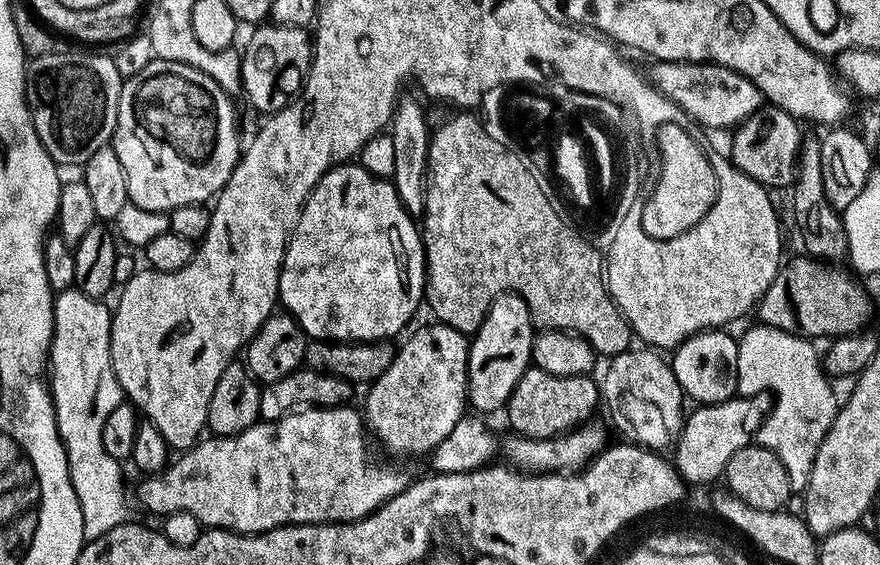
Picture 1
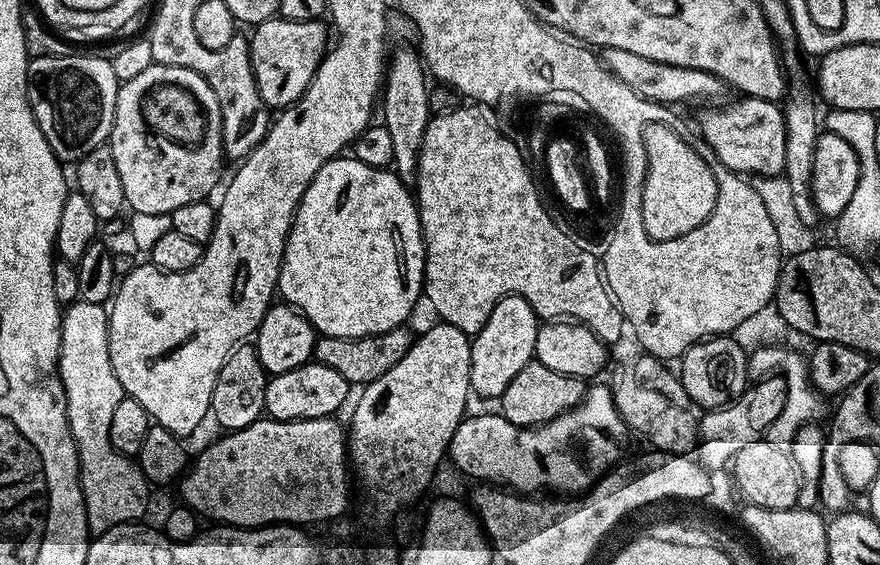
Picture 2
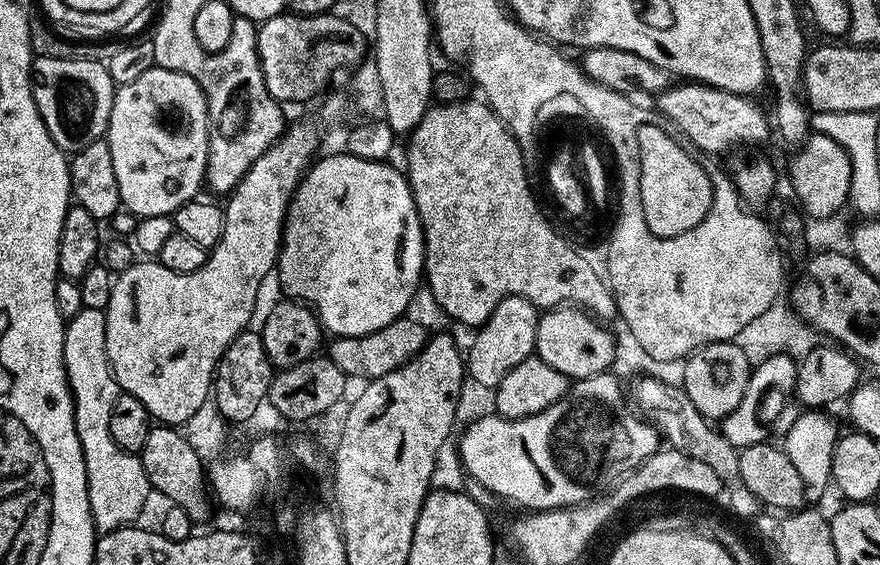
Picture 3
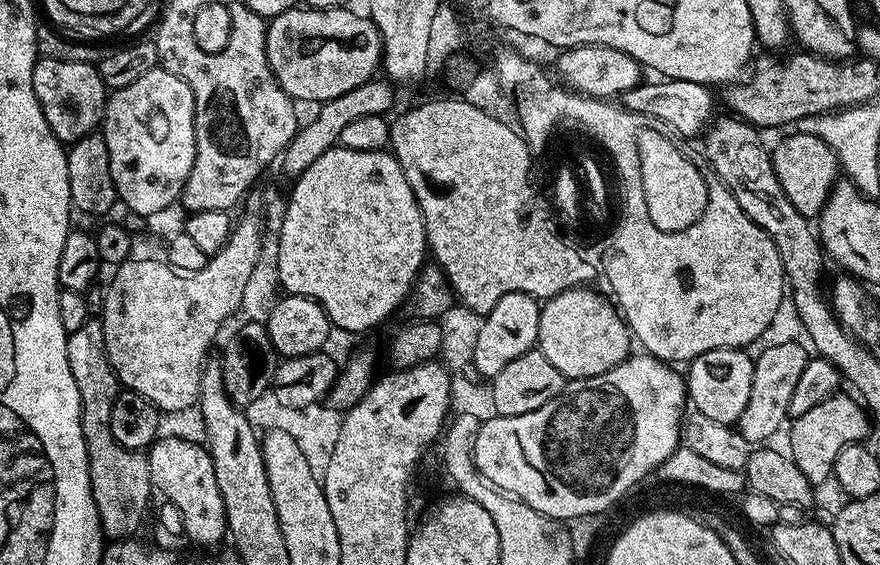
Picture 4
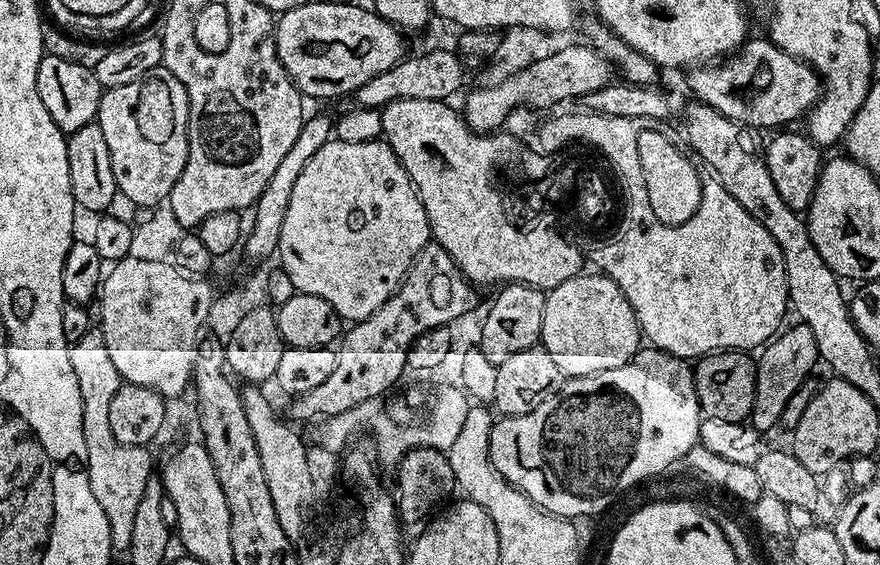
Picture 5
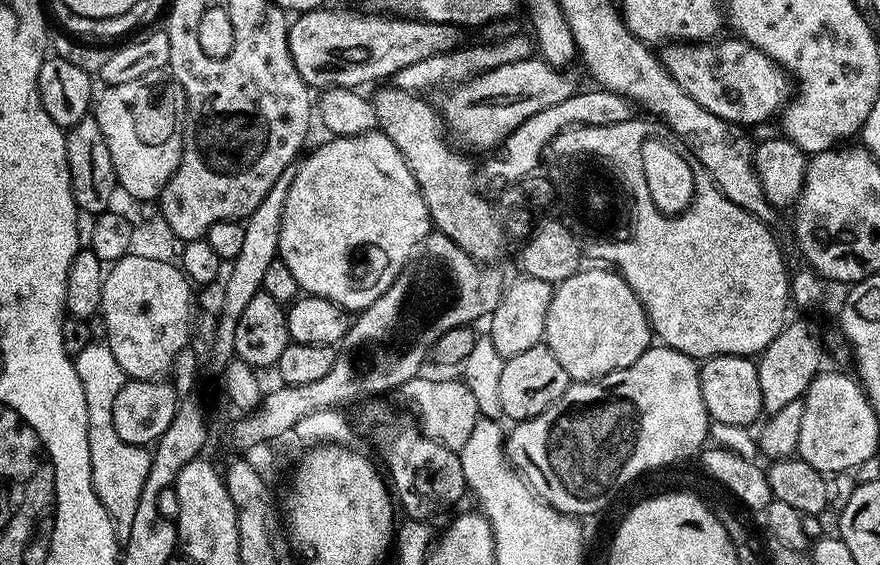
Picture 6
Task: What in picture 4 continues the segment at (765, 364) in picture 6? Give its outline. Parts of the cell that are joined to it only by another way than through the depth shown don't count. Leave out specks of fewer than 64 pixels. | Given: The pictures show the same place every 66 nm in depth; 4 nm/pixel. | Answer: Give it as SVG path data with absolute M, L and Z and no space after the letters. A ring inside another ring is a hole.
M784 340L781 344L770 345L760 357L755 357L750 402L746 402L746 410L742 410L738 421L739 434L749 445L760 446L771 441L768 439L779 430L780 423L789 419L788 407L794 395L794 385L802 375L802 370L806 370L806 362L810 359L809 349L801 344Z

